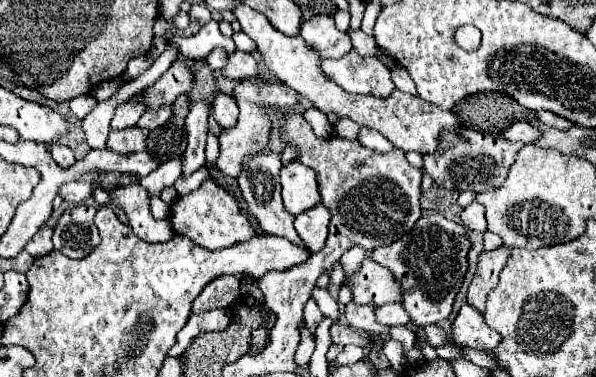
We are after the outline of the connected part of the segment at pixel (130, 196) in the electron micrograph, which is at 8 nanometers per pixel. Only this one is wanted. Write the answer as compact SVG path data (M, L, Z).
M140 184L112 189L112 191L108 191L108 195L110 195L112 203L126 213L134 235L140 237L142 241L162 243L174 235L172 223L168 219L156 221L150 215L150 207L146 203L146 191Z

